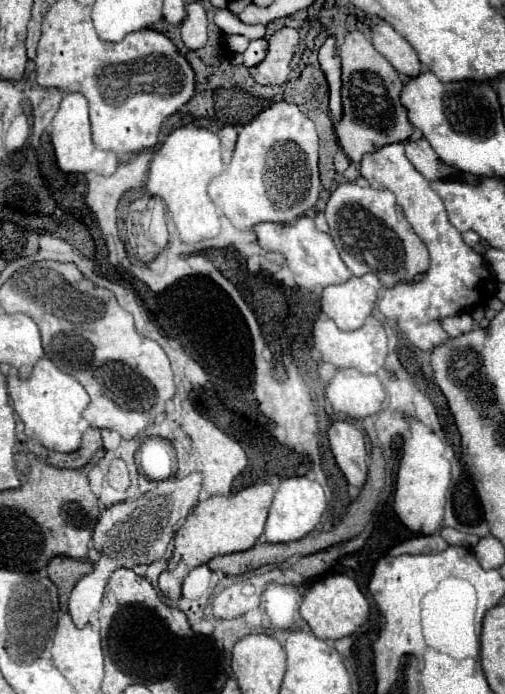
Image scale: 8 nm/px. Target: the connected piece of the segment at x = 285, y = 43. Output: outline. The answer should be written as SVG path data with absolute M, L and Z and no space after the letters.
M281 28L269 40L269 52L263 62L251 68L251 76L259 84L285 84L289 80L289 62L299 48L295 28Z

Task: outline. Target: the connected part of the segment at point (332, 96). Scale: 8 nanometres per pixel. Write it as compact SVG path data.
M329 36L321 48L319 48L319 66L327 76L329 84L329 112L331 118L337 122L343 116L343 106L341 106L341 60L337 56L337 46L335 38Z

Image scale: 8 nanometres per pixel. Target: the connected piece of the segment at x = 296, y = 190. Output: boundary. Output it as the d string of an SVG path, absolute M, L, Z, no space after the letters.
M285 100L273 102L269 108L261 110L249 124L239 128L239 138L235 144L233 158L223 174L211 180L209 196L225 216L241 230L251 230L259 222L295 222L319 200L321 180L319 180L319 137L313 120L309 120L297 104Z

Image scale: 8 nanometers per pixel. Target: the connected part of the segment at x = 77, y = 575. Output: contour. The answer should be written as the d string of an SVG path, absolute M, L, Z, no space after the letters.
M57 556L49 562L47 576L59 590L61 610L67 608L67 600L69 600L69 594L75 588L75 584L89 572L93 572L93 564L87 560L73 560L67 556Z

